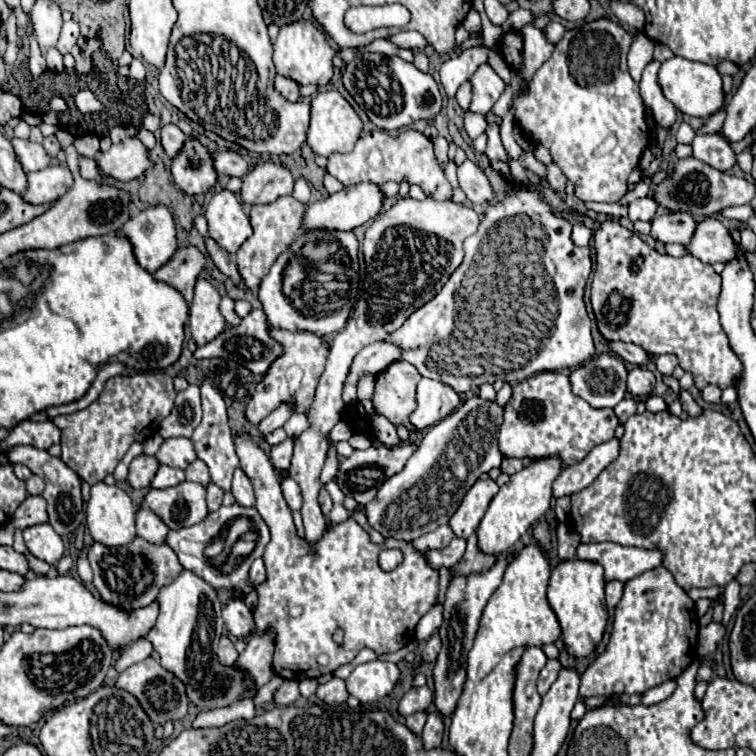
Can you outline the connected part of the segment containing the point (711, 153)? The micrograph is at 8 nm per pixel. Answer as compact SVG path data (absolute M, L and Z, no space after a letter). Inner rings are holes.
M695 136L693 140L693 158L709 164L715 170L729 170L735 164L735 152L733 148L719 136Z

